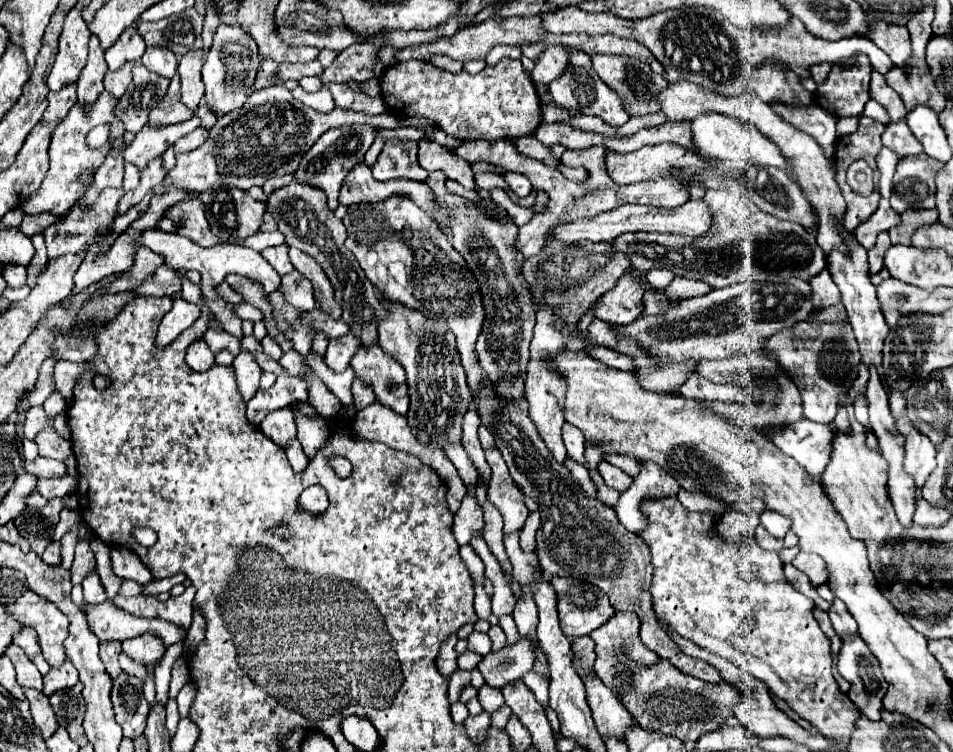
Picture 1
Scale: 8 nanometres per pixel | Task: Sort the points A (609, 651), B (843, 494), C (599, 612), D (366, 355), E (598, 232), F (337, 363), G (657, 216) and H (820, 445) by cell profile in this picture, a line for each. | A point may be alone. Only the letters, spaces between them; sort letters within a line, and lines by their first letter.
A
B
C
D
E G
F
H

